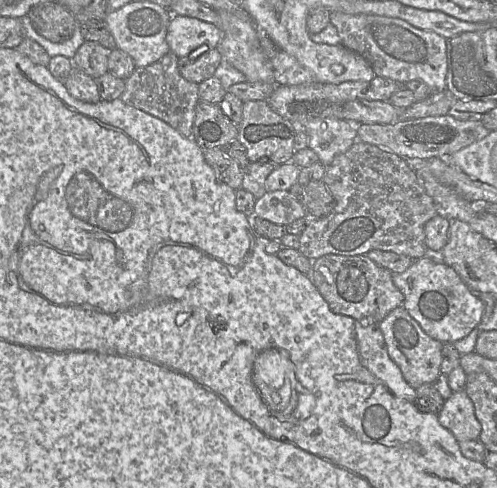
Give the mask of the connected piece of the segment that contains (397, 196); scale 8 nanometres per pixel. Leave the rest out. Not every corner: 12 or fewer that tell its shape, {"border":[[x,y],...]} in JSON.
{"border":[[356,141],[307,218],[310,260],[371,250],[418,260],[436,216],[407,160]]}

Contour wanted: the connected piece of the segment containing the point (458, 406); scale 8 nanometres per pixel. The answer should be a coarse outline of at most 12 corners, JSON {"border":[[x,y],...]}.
{"border":[[465,390],[444,401],[438,421],[458,442],[478,440],[481,424]]}

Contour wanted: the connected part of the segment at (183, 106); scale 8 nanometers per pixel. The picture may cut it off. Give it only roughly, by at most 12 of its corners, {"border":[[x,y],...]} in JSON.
{"border":[[169,51],[119,97],[193,139],[198,84]]}

